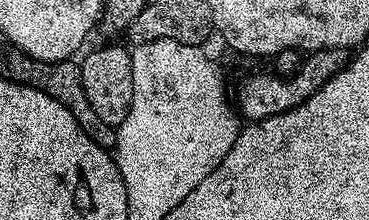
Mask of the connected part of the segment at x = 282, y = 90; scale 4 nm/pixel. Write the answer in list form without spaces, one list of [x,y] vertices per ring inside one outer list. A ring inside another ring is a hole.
[[[322,48],[310,53],[304,59],[303,65],[295,72],[290,73],[289,78],[273,72],[253,74],[247,77],[237,90],[235,102],[238,111],[244,119],[254,122],[301,106],[309,97],[317,94],[317,90],[321,90],[321,86],[325,86],[325,82],[334,78],[342,70],[348,59],[348,53],[342,48]]]

